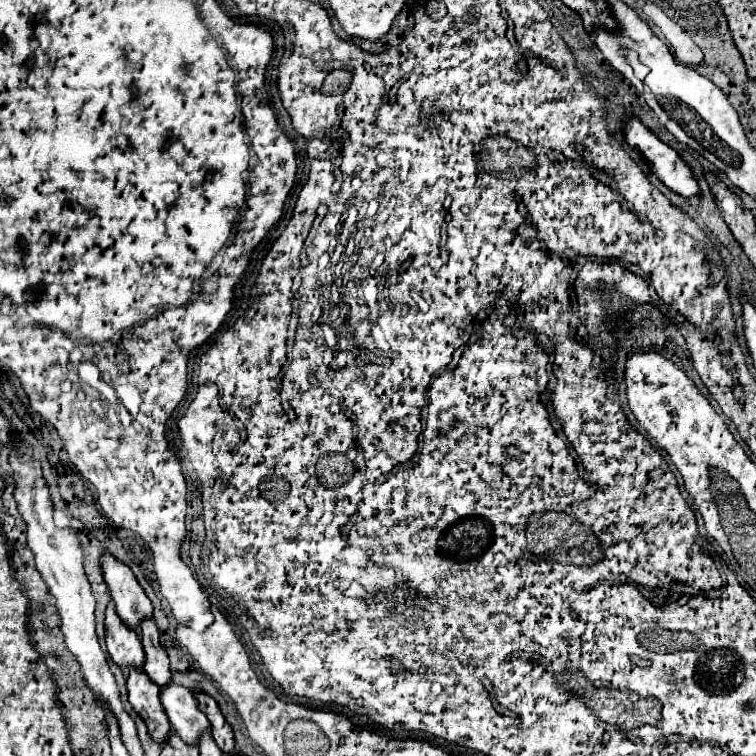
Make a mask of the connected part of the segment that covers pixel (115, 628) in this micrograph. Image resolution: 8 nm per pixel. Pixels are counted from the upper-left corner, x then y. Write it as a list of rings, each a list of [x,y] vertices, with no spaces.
[[[105,613],[105,629],[107,629],[107,651],[113,659],[113,663],[127,671],[131,667],[141,669],[145,663],[143,645],[139,641],[137,631],[123,625],[117,613]]]

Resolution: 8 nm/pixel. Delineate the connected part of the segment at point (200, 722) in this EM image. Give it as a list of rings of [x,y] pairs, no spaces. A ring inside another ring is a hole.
[[[169,683],[161,689],[161,703],[177,735],[187,745],[199,745],[199,737],[209,731],[209,721],[199,711],[193,693],[181,685]]]

